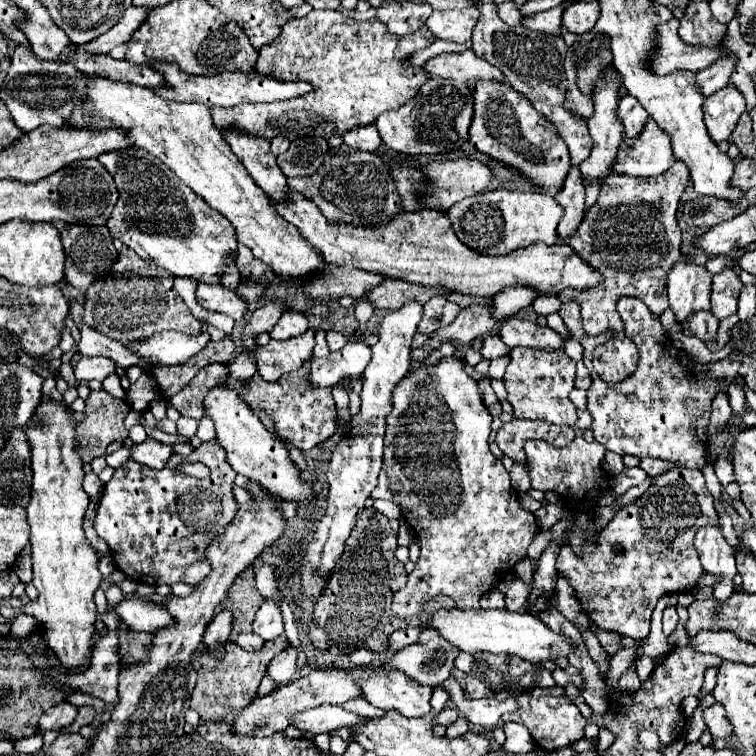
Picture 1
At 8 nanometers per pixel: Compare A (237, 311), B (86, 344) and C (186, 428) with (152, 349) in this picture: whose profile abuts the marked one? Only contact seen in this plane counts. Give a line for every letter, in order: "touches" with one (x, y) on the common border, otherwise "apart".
A: apart
B: touches (139, 356)
C: apart

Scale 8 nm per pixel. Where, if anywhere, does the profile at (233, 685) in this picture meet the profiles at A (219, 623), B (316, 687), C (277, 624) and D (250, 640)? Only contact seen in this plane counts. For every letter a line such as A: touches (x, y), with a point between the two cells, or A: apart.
A: touches (215, 652)
B: touches (244, 707)
C: touches (275, 638)
D: touches (246, 649)

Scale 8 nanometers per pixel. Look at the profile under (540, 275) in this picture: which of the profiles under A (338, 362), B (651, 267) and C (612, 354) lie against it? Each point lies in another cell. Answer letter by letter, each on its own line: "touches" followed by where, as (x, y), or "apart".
A: apart
B: touches (587, 263)
C: apart

